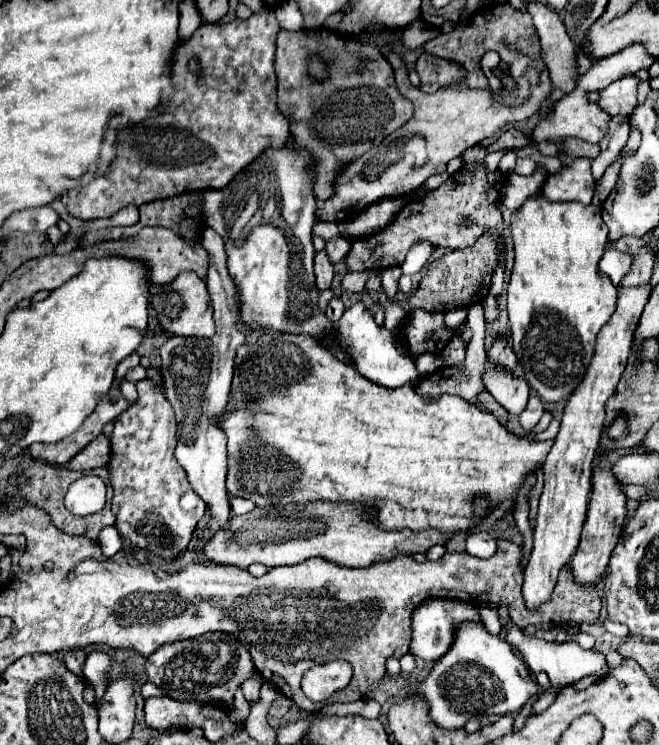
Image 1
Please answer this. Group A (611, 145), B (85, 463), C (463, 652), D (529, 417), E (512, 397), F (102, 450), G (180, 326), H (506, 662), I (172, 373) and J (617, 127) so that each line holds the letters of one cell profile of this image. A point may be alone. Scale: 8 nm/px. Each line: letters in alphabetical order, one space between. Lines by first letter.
A J
B F
C H
D
E
G
I

